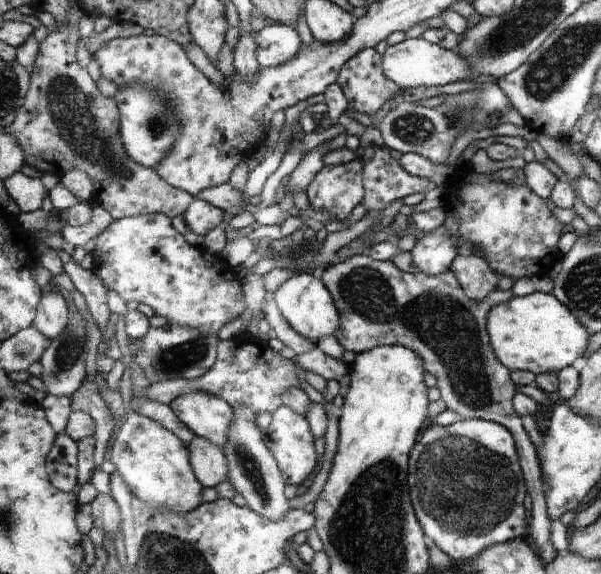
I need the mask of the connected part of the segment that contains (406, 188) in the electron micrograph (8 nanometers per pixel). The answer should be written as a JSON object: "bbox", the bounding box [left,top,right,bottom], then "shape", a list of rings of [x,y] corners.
{"bbox":[360,128,433,211],"shape":[[[367,128],[360,139],[360,146],[363,147],[363,153],[360,158],[365,164],[363,171],[363,185],[365,189],[363,205],[368,211],[378,209],[382,211],[393,201],[403,199],[411,194],[424,194],[433,187],[432,183],[425,178],[412,176],[402,165],[399,165],[393,157],[391,151],[387,149],[387,145],[383,143],[379,128]]]}

